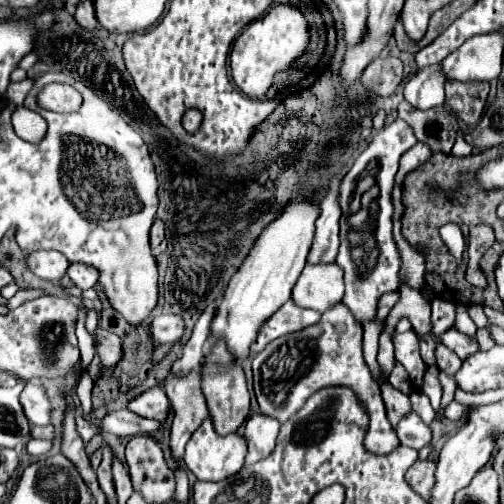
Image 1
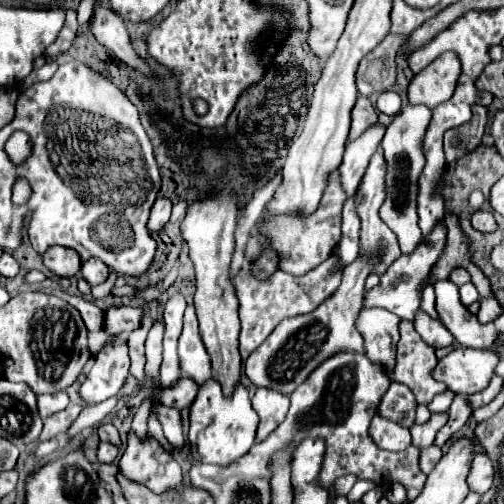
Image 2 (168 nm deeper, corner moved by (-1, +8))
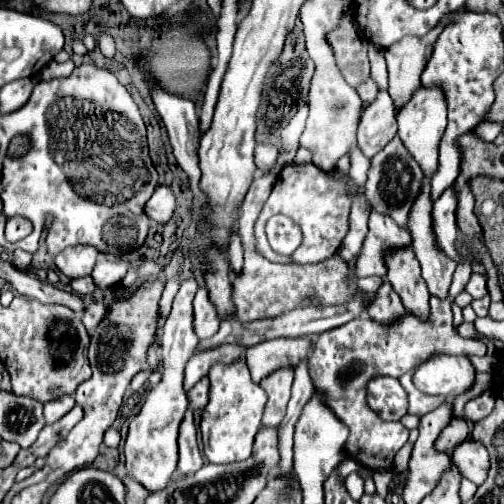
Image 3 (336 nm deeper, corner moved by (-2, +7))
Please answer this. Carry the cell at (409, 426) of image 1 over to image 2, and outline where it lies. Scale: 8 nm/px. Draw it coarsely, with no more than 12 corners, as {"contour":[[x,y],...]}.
{"contour":[[399,382],[377,406],[377,414],[405,428],[415,422],[417,404]]}

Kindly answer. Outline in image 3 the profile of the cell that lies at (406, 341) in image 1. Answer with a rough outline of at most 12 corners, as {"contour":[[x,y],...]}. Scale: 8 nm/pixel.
{"contour":[[412,373],[400,377],[410,399],[408,413],[424,415],[446,401],[428,397],[412,385]]}

